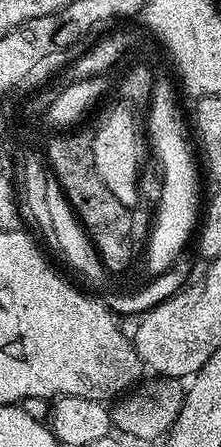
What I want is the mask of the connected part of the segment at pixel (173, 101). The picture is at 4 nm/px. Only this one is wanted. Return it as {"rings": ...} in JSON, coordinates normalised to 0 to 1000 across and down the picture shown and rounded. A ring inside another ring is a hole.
{"rings":[[[733,172],[701,174],[697,179],[697,204],[683,208],[679,217],[679,230],[674,230],[674,246],[670,246],[670,264],[679,262],[679,311],[670,302],[670,320],[679,327],[679,320],[688,327],[697,327],[697,347],[706,353],[715,353],[715,365],[724,371],[733,371],[733,438],[710,441],[706,445],[706,479],[692,483],[692,497],[688,506],[674,515],[674,532],[661,535],[652,544],[652,555],[661,555],[661,597],[670,604],[679,604],[679,611],[710,611],[719,606],[742,606],[751,600],[774,597],[778,591],[787,591],[792,579],[810,577],[828,568],[824,559],[842,553],[842,541],[860,535],[860,523],[882,523],[887,517],[887,492],[900,488],[905,481],[905,454],[896,463],[896,383],[887,376],[878,376],[878,356],[887,365],[887,347],[878,340],[878,347],[869,340],[860,340],[860,320],[851,313],[842,313],[842,293],[851,302],[851,284],[842,277],[842,284],[833,277],[824,277],[824,257],[814,251],[805,251],[805,221],[796,215],[787,215],[787,195],[778,188],[765,186],[760,179],[733,177]]]}

